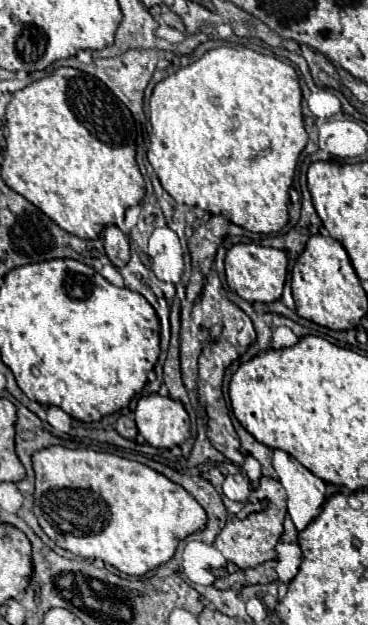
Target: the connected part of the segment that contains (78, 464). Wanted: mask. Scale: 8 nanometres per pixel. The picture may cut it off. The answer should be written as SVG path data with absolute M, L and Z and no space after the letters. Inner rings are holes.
M50 446L36 452L32 462L36 472L34 516L48 538L80 558L100 558L128 576L142 576L168 562L174 556L176 546L190 534L204 530L204 524L208 522L204 508L192 494L140 462L87 447L78 450L62 446Z

